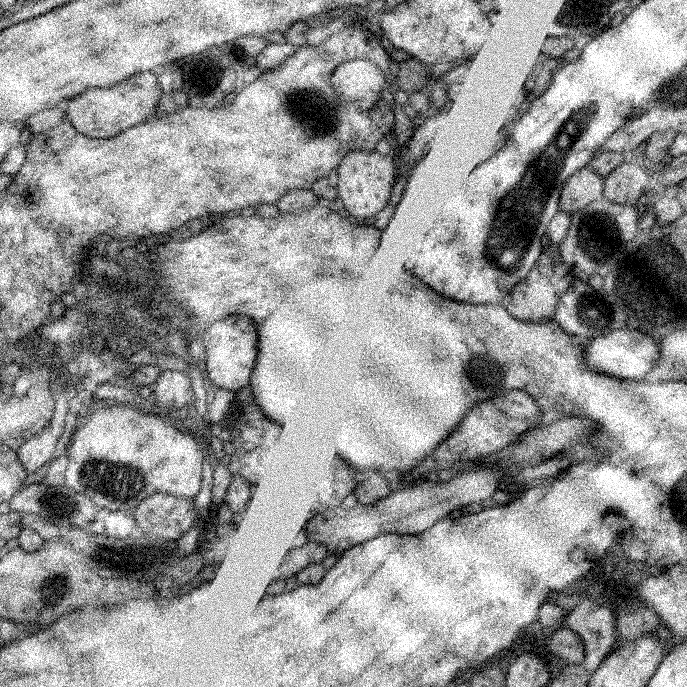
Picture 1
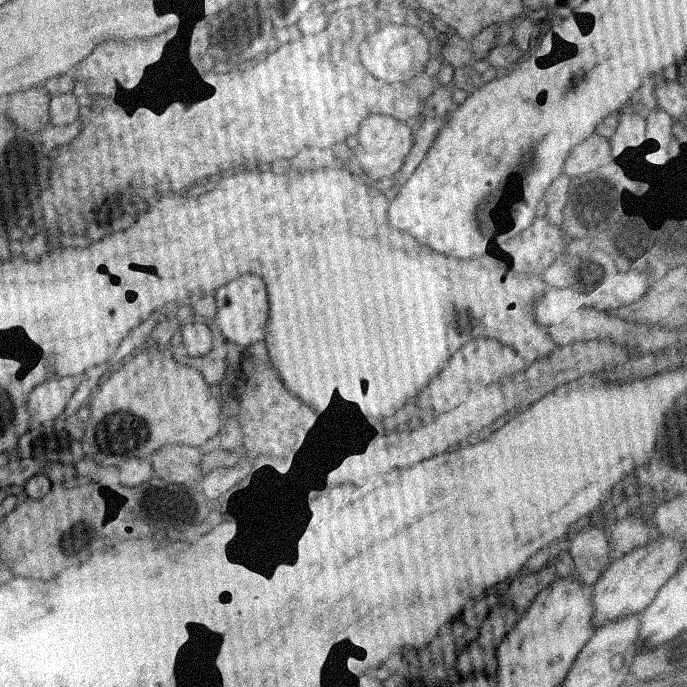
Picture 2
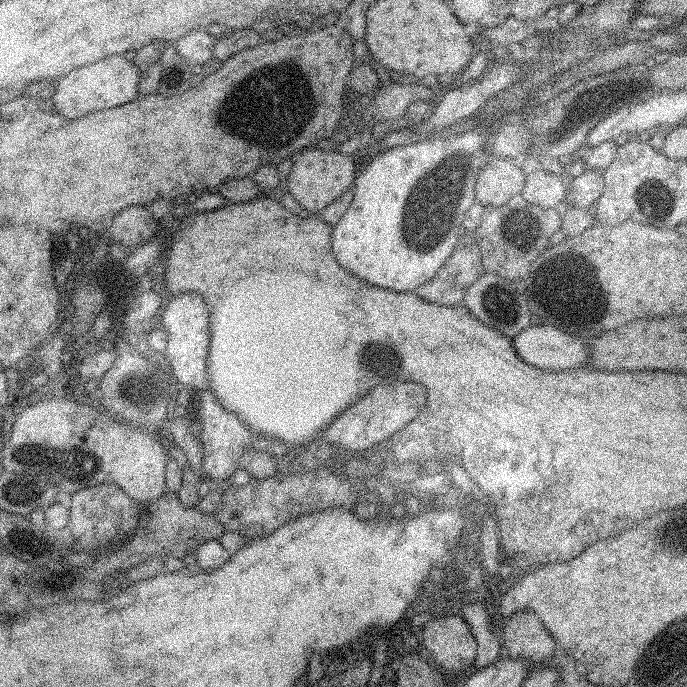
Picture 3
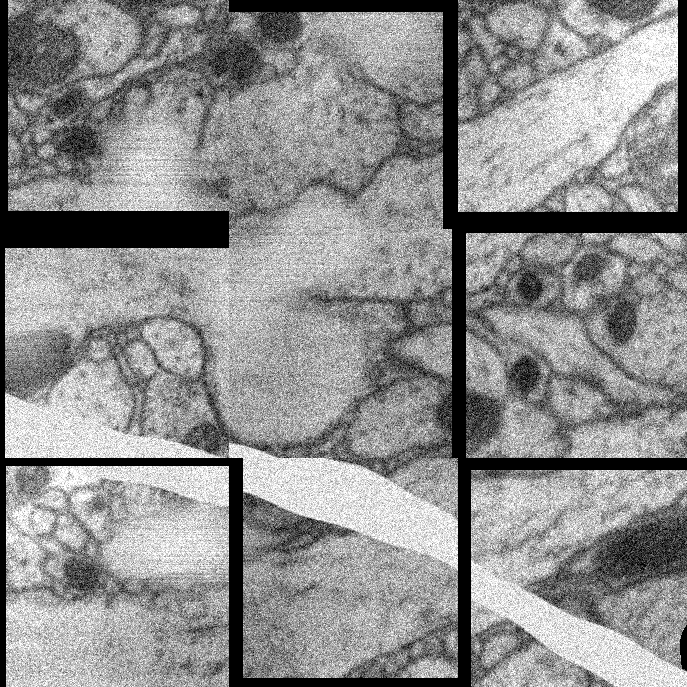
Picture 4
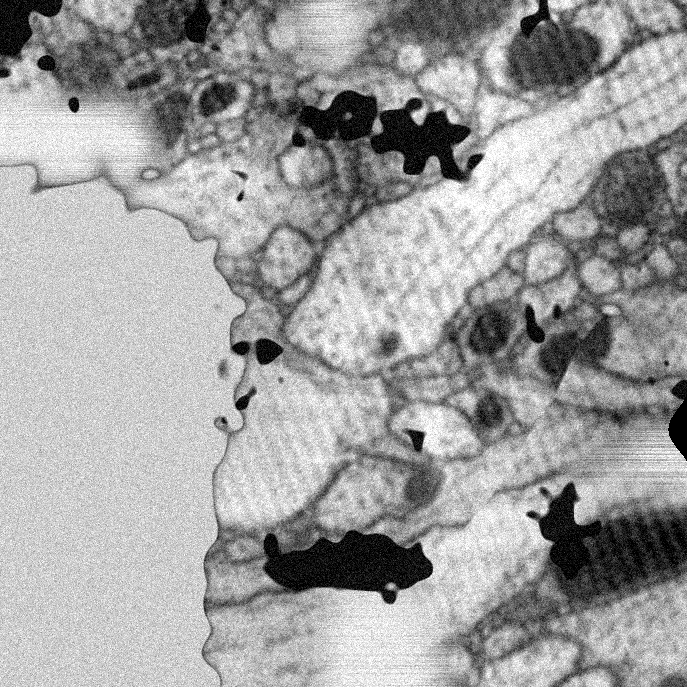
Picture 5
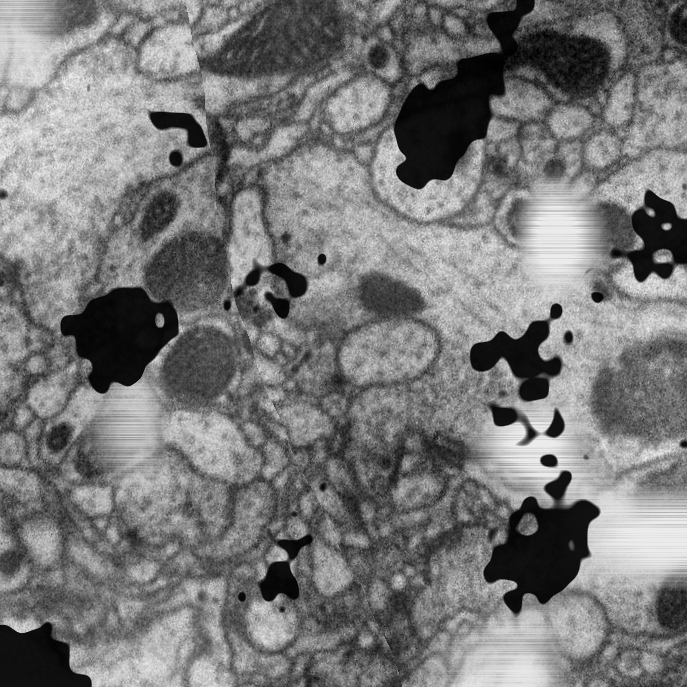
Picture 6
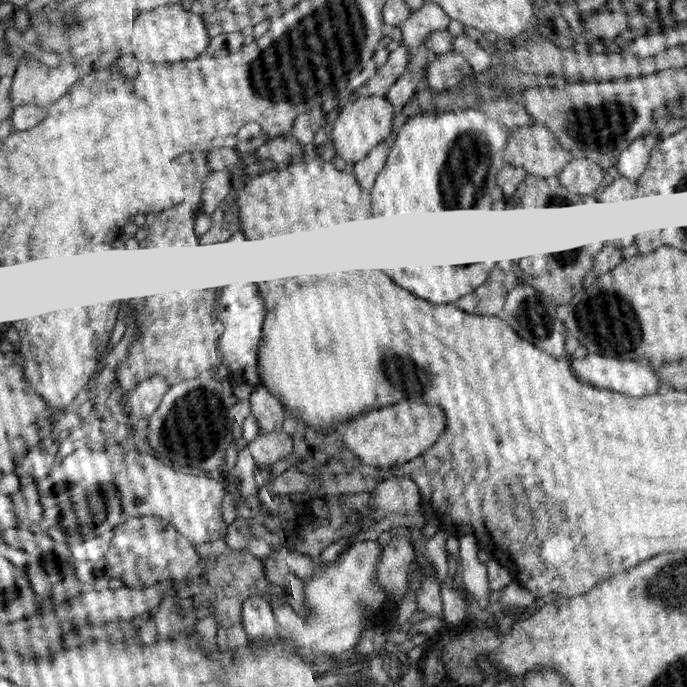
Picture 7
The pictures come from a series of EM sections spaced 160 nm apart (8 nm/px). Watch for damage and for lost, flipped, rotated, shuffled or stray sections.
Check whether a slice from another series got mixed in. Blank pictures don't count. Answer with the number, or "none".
none

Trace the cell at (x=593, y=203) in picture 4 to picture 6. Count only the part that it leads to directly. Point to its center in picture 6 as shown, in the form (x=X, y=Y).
(x=569, y=122)

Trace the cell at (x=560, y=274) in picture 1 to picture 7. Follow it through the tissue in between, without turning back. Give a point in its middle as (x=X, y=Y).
(x=489, y=299)

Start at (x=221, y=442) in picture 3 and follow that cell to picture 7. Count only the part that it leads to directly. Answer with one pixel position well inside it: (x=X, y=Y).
(x=264, y=407)

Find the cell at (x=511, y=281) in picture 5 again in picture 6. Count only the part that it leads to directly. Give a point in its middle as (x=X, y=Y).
(x=515, y=100)

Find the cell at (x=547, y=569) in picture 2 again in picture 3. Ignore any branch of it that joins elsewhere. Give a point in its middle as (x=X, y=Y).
(x=416, y=681)

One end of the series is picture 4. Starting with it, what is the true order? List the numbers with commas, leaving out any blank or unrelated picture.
4, 5, 2, 1, 3, 7, 6

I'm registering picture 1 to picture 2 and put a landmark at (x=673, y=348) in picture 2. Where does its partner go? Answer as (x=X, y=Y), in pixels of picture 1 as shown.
(x=681, y=416)

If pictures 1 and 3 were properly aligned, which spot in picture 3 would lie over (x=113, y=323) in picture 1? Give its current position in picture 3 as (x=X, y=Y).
(x=75, y=312)

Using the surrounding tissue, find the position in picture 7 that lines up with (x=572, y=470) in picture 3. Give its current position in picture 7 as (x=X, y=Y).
(x=607, y=498)

